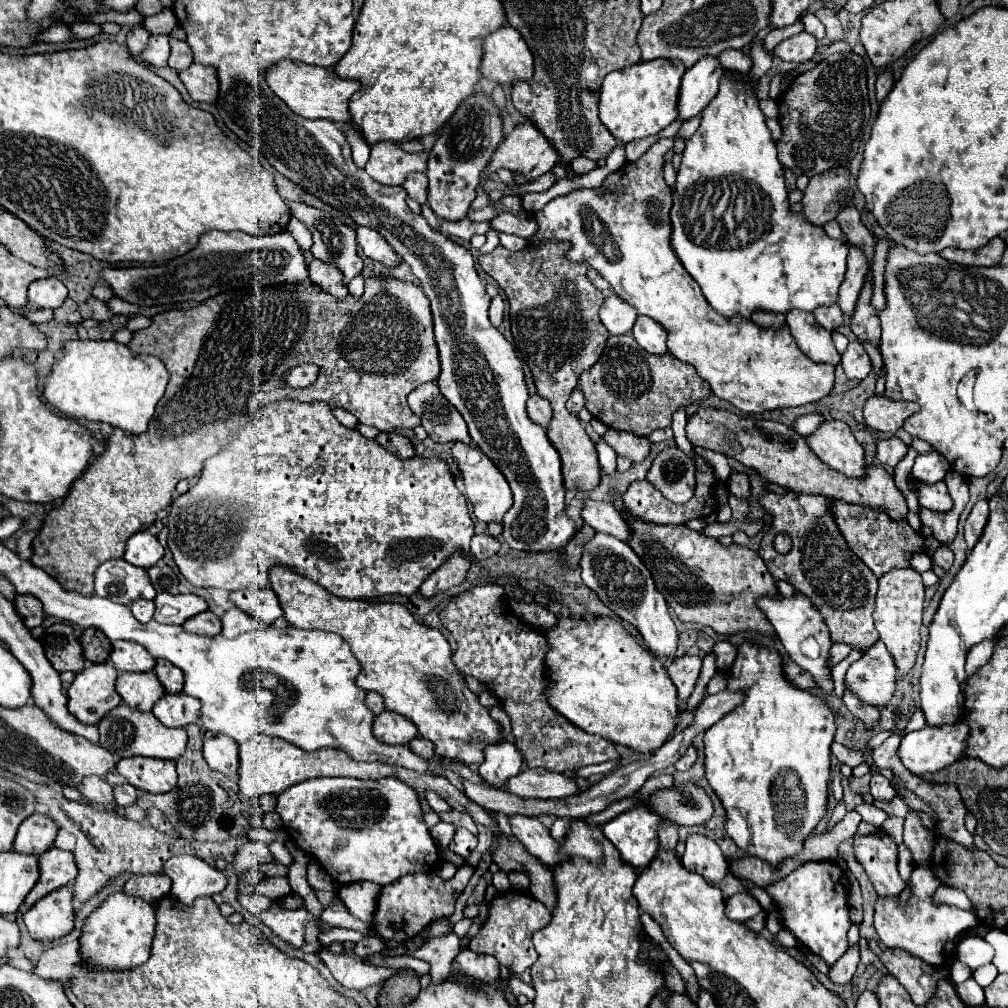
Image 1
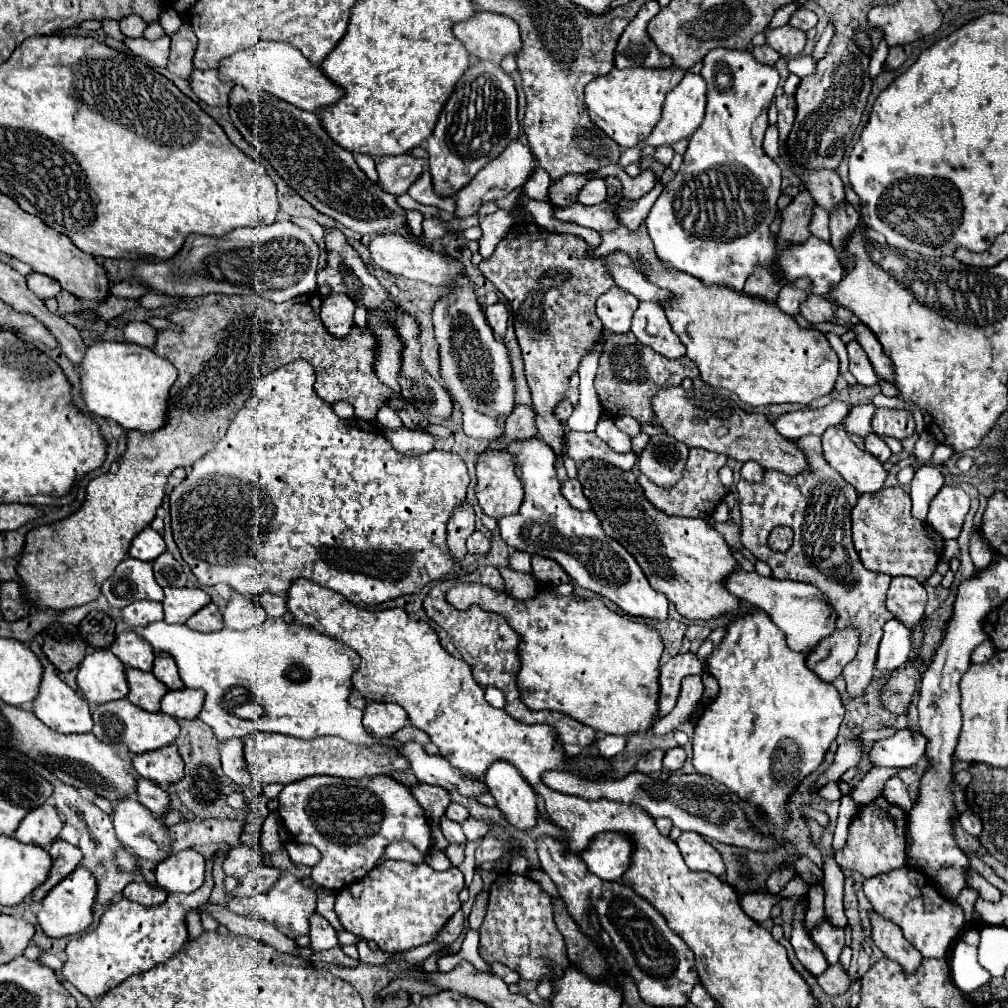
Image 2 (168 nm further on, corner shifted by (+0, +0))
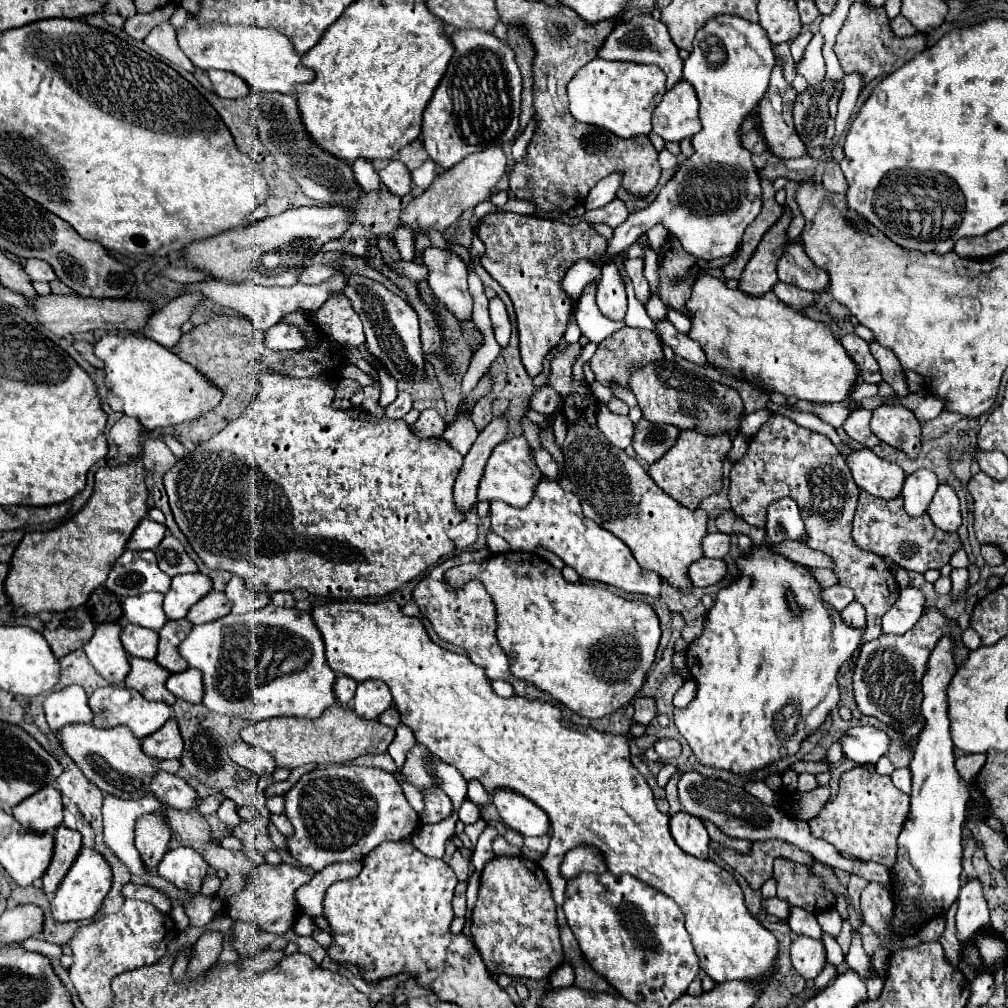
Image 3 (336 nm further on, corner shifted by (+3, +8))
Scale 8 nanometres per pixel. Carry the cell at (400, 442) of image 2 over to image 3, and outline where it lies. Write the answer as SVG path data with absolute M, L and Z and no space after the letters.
M427 408L421 412L419 420L411 426L413 434L419 438L429 438L429 436L443 436L445 432L445 420L439 416L435 408Z

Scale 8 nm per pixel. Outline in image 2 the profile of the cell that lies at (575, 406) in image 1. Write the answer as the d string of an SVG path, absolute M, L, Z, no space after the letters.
M564 398L564 400L556 406L556 416L558 416L558 420L566 424L566 420L568 420L568 418L570 418L570 414L572 414L572 410L574 410L572 402L570 402L568 398Z

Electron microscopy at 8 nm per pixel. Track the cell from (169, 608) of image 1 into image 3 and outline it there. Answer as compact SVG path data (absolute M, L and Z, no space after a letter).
M201 572L175 576L171 582L171 590L165 594L165 604L163 604L167 618L169 620L185 618L189 608L211 590L213 590L211 578Z

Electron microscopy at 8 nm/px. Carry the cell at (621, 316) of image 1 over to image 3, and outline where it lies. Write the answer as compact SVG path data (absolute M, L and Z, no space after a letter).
M613 260L603 266L603 276L597 288L597 306L609 320L623 320L627 312L627 294Z

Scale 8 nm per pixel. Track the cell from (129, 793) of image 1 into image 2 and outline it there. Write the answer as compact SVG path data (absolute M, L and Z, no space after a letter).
M140 778L138 786L136 786L136 794L138 794L138 802L142 806L146 806L152 814L160 816L160 814L166 812L166 808L168 808L168 794L160 786L156 786L154 782Z

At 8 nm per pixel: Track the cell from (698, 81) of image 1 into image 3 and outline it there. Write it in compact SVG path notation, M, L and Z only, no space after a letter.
M681 80L673 90L665 92L661 104L653 112L653 132L657 132L665 142L681 142L683 138L691 138L701 130L699 122L699 100L695 96L695 90L691 84Z

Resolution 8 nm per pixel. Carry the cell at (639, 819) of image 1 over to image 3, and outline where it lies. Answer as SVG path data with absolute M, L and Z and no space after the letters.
M581 846L581 848L573 848L565 854L565 860L559 866L559 872L565 880L571 880L581 872L603 874L603 872L607 872L607 866L605 866L605 860L599 850Z

